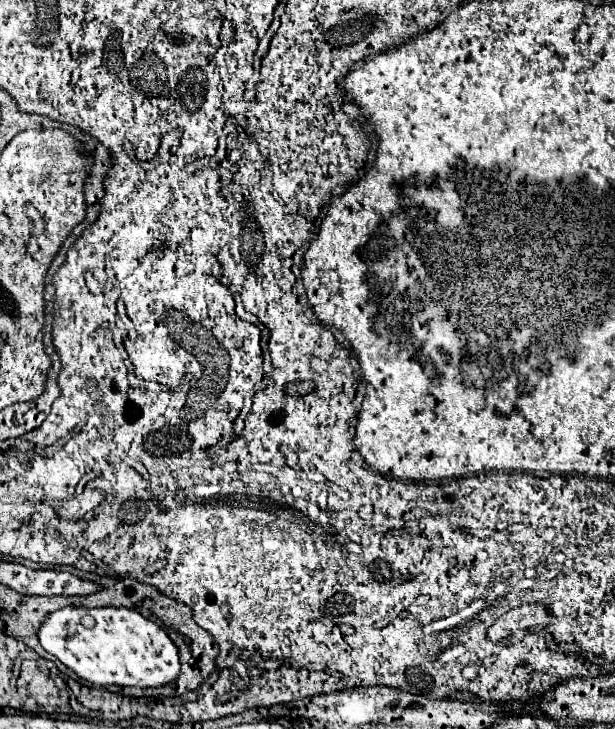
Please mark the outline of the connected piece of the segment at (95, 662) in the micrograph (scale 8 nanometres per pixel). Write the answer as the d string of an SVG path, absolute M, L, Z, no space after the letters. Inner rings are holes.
M63 608L47 616L39 630L39 642L79 678L96 687L116 684L121 687L156 688L174 683L181 674L179 648L171 642L167 632L129 608Z

